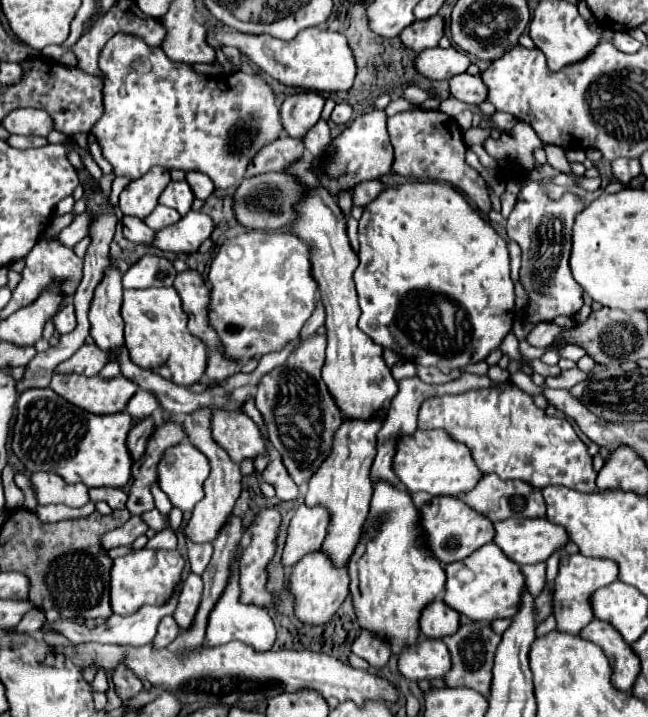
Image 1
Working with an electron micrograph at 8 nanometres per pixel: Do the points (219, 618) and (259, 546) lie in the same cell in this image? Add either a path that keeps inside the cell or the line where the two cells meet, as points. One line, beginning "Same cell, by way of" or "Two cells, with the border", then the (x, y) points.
Two cells, with the border (242, 546), (243, 553), (241, 554), (238, 566), (241, 602), (247, 604), (255, 603), (268, 609)

